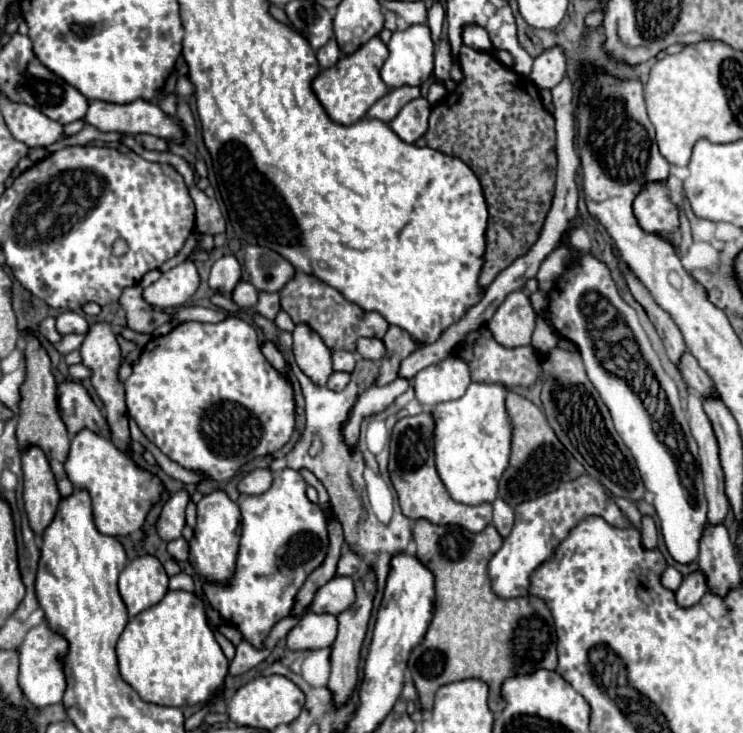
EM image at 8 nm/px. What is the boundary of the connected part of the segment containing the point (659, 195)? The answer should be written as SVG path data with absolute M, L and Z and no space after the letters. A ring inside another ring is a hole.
M666 182L648 184L634 200L634 214L644 230L674 240L678 232L678 210L670 200Z

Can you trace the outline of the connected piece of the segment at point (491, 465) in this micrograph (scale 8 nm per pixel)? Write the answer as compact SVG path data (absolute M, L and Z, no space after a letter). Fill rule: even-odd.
M472 382L466 394L434 406L434 462L448 494L462 504L494 502L498 480L508 466L512 426L504 408L506 388L500 384Z

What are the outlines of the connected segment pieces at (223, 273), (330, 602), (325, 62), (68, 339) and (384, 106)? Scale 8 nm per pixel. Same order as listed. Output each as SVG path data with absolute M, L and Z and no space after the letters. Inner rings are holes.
M222 256L212 264L210 270L210 288L220 294L230 294L240 282L240 264L234 256Z
M336 574L330 578L324 586L320 586L314 594L314 600L310 604L310 610L316 614L328 612L328 614L340 614L342 610L350 608L352 602L356 600L356 590L354 590L354 580L350 576L340 576Z
M330 40L328 44L324 44L324 48L320 48L316 52L316 58L318 58L322 68L332 68L338 62L338 58L340 58L340 50L338 50L336 40Z
M66 334L64 338L60 338L60 340L54 344L54 348L56 348L60 354L68 354L68 352L72 352L72 350L78 350L84 338L86 338L86 334Z
M412 86L394 88L368 110L368 118L376 118L376 120L382 120L388 124L390 120L396 118L396 114L400 112L400 108L404 104L408 104L410 100L414 100L418 96L420 96L420 88L412 88Z

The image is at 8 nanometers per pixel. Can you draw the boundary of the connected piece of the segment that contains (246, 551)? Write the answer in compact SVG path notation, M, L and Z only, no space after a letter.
M284 468L274 474L272 486L258 496L240 496L242 538L236 572L228 586L204 584L204 592L222 618L236 626L244 640L260 646L272 626L286 618L294 596L308 574L318 568L328 550L328 526L318 504L306 498L306 482L298 470Z

